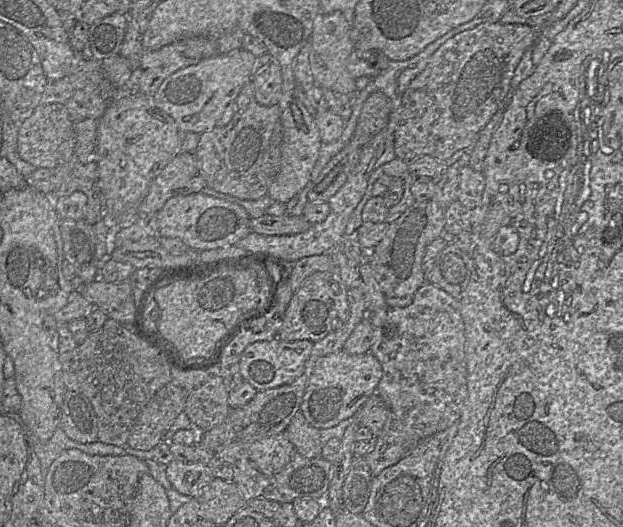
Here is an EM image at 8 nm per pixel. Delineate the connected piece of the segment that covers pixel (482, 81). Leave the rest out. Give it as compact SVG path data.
M498 21L494 23L481 23L472 29L456 34L443 43L430 57L426 67L410 82L402 96L402 101L398 108L398 122L394 132L394 151L396 158L409 163L419 156L429 155L438 161L446 161L456 151L469 147L476 134L478 134L487 125L487 123L503 105L506 106L508 104L512 93L515 91L511 87L511 80L513 78L514 71L525 51L533 45L535 40L536 30L533 27L527 24L505 24Z

